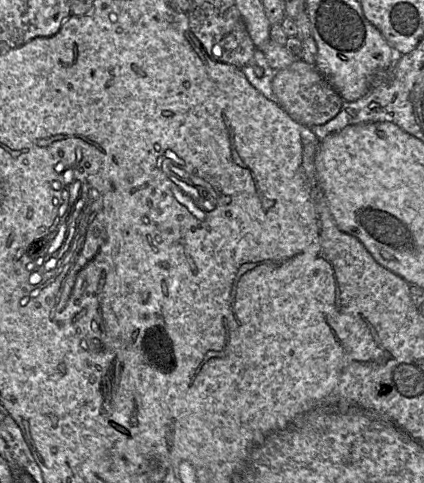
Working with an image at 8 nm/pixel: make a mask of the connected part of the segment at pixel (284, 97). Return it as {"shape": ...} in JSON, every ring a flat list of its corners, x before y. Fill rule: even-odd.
{"shape":[[295,60,287,68,276,71,272,81,276,102,296,122,305,126,322,125,334,118,343,104,342,97,326,81,314,64]]}

